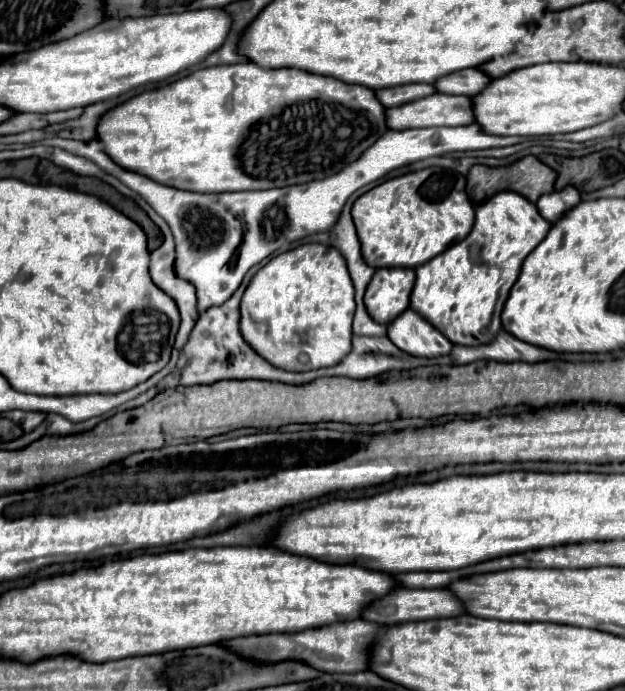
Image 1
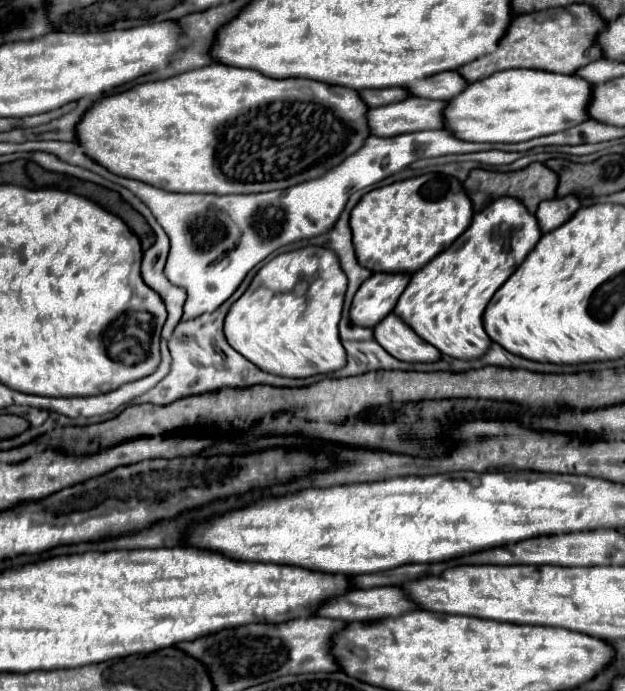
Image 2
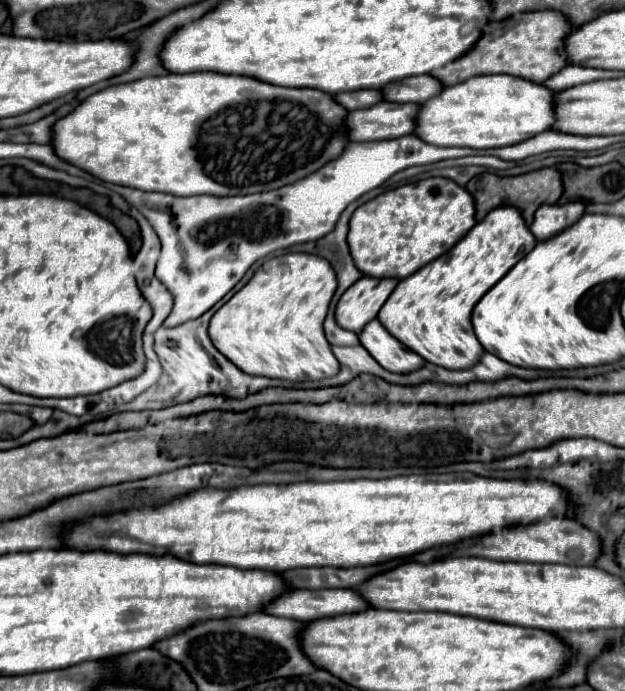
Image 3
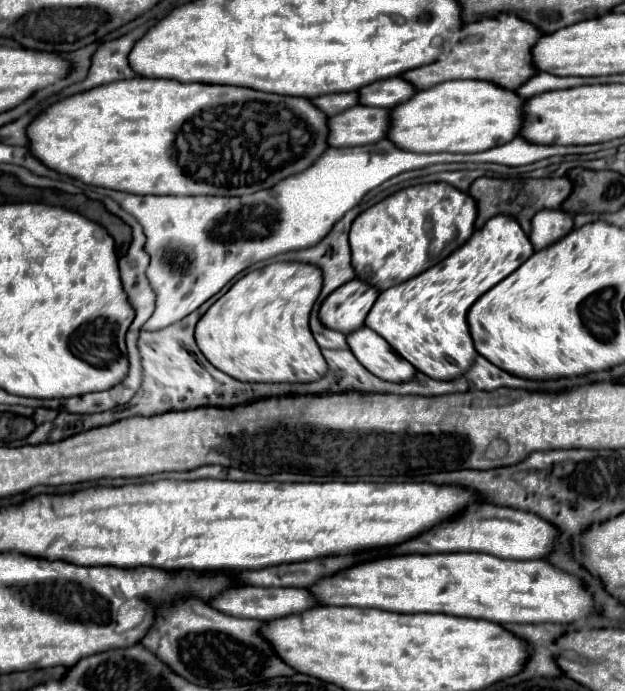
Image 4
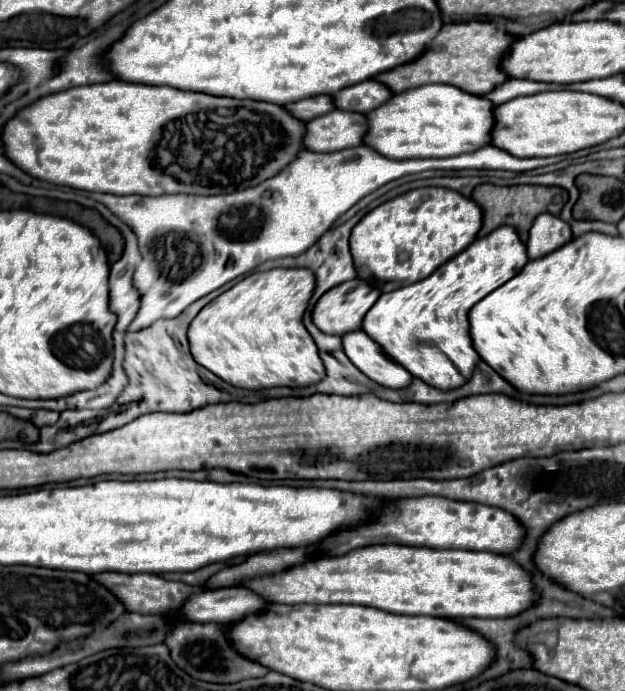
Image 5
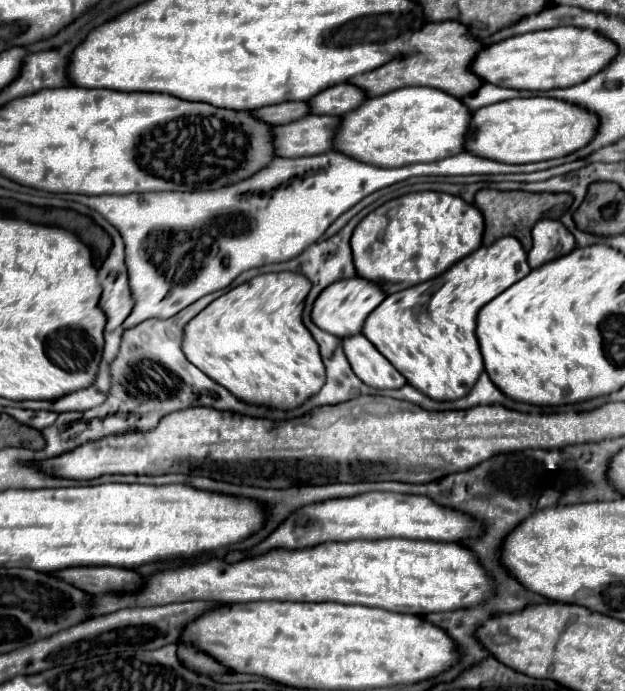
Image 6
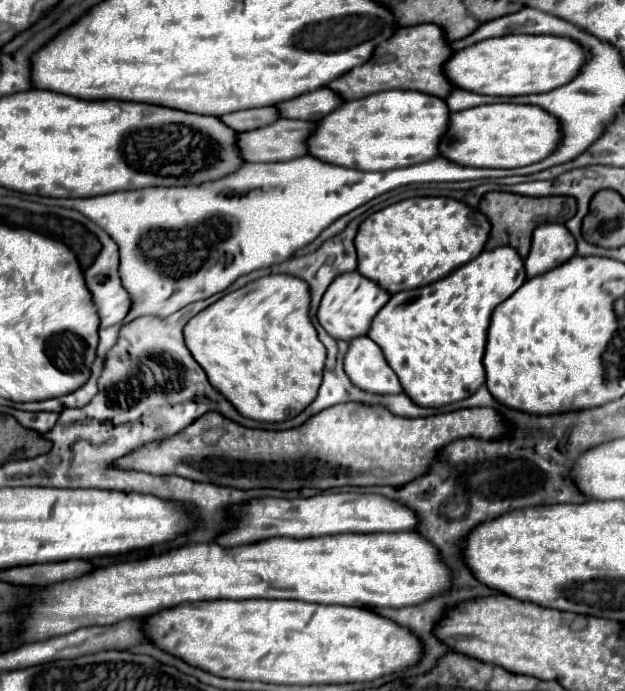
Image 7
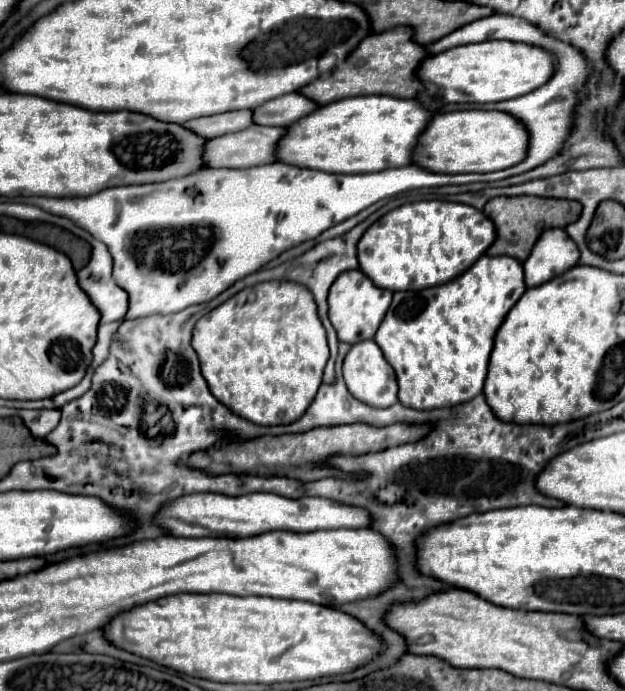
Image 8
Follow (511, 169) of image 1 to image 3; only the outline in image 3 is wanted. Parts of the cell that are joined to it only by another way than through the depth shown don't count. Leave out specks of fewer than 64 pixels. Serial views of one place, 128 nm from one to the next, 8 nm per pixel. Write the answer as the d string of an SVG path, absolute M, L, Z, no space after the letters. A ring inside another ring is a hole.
M540 168L540 170L528 172L528 174L520 174L520 176L478 174L466 184L466 190L472 194L472 198L476 202L476 220L482 220L490 208L496 208L500 204L510 204L510 206L514 204L516 208L522 210L524 220L530 226L538 206L558 202L558 198L562 196L562 180L560 180L560 172L556 168Z

